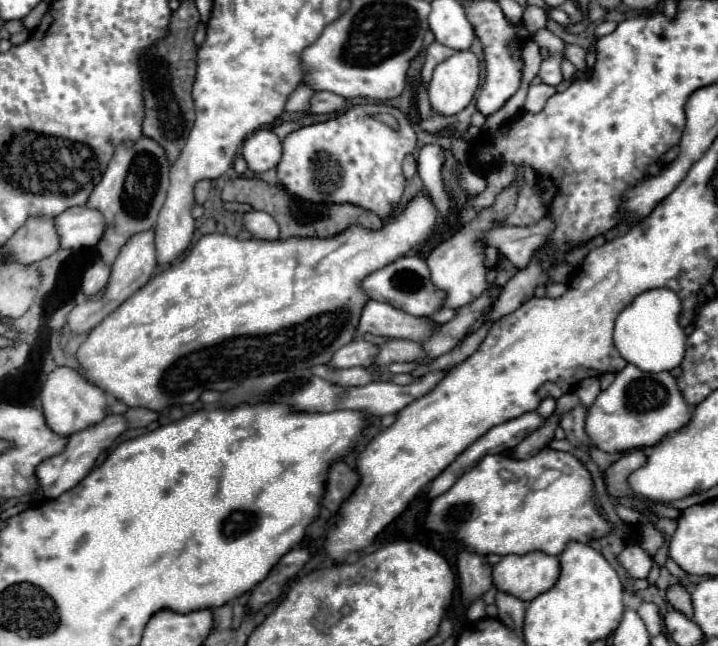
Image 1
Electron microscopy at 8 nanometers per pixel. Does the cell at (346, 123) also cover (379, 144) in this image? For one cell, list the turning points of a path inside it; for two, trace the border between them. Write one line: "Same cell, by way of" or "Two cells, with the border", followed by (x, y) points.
Same cell, by way of (361, 134)

